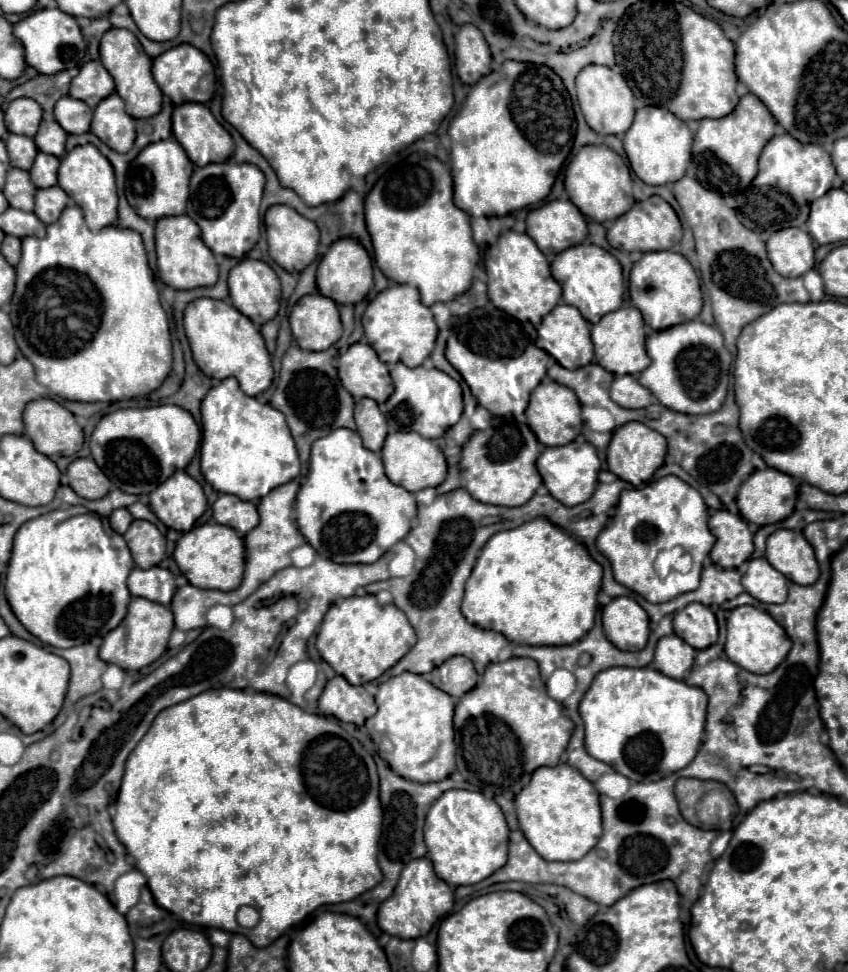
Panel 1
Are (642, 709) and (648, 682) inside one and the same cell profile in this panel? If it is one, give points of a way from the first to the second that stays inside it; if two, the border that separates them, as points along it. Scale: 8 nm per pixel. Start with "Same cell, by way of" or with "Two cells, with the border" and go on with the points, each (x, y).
Same cell, by way of (645, 696)

